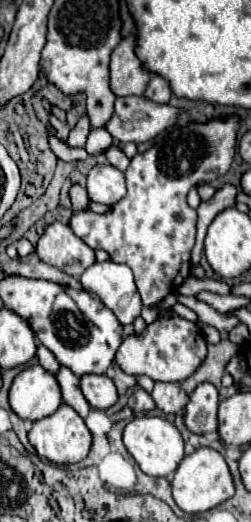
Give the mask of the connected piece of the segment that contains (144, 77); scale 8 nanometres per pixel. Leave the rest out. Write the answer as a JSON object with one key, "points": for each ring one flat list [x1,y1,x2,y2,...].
{"points":[[132,31,126,39,118,43,112,53,110,61,110,89,118,97,126,95,142,95,152,73,142,65,136,55,136,37,138,33]]}

